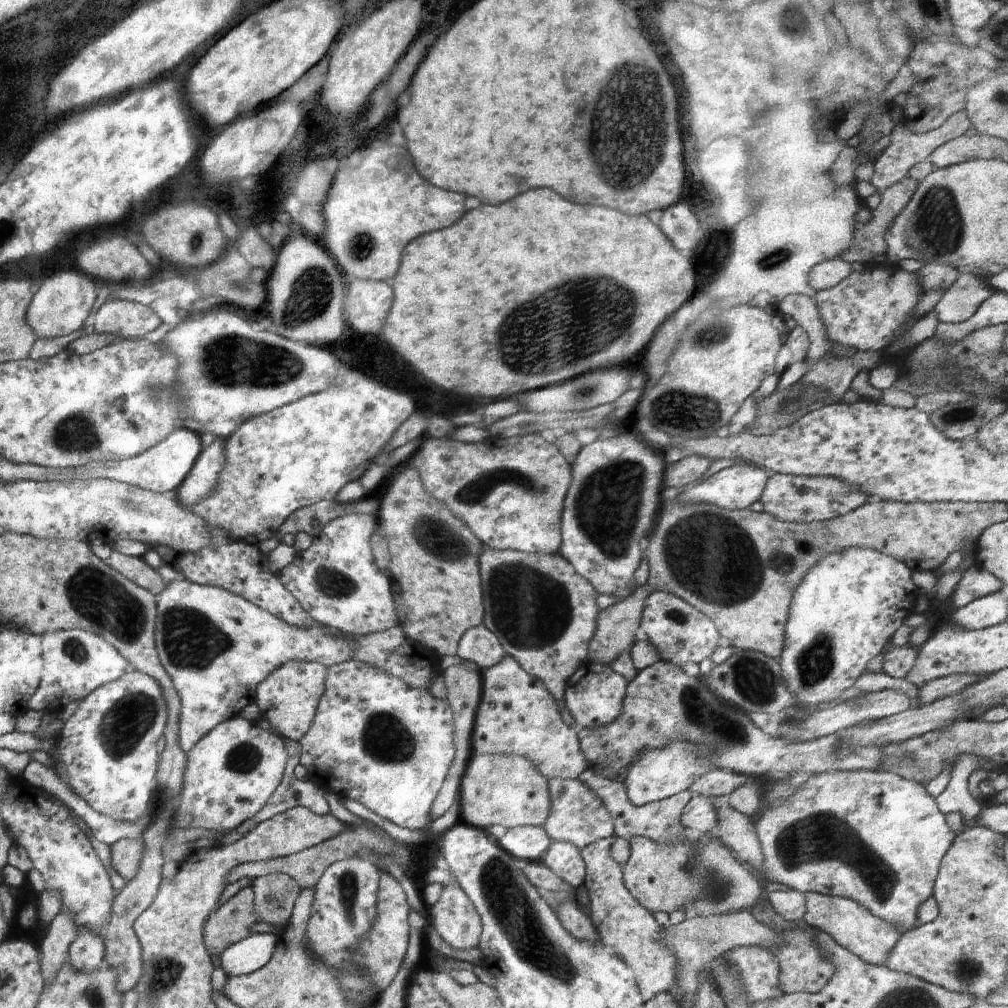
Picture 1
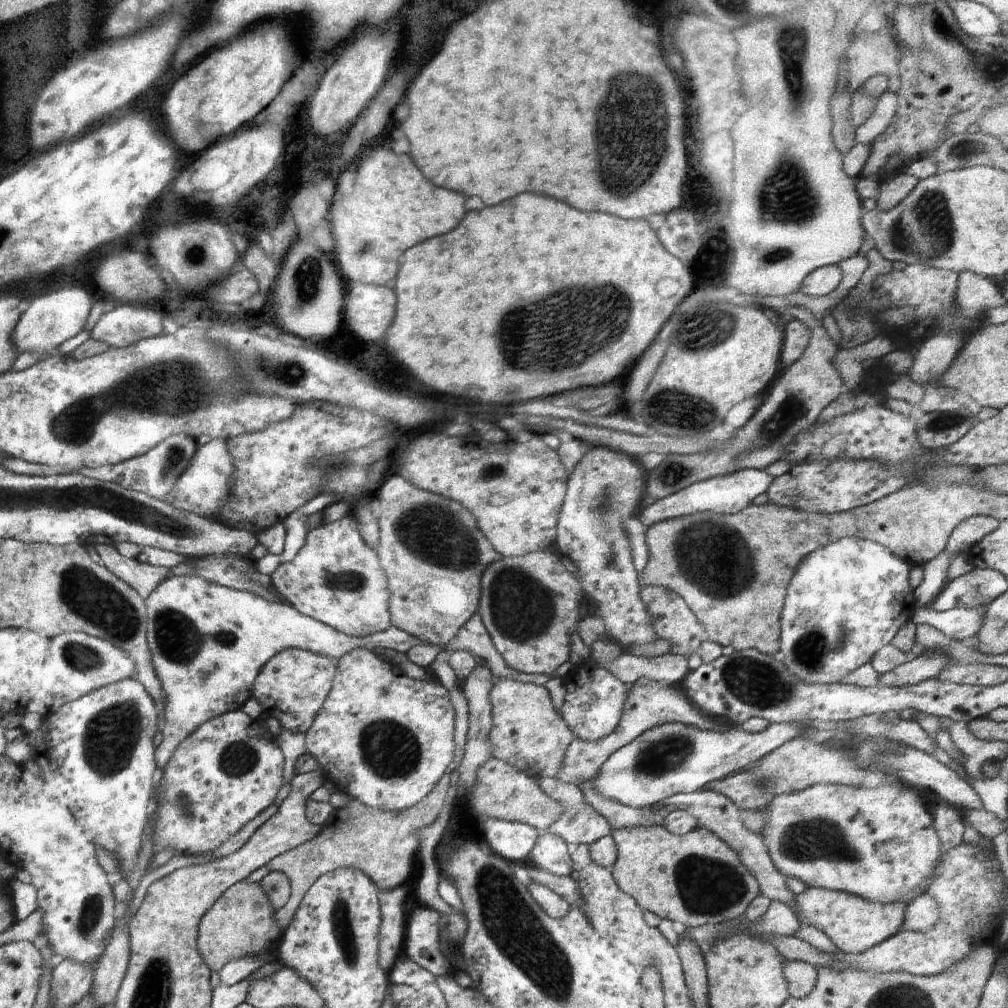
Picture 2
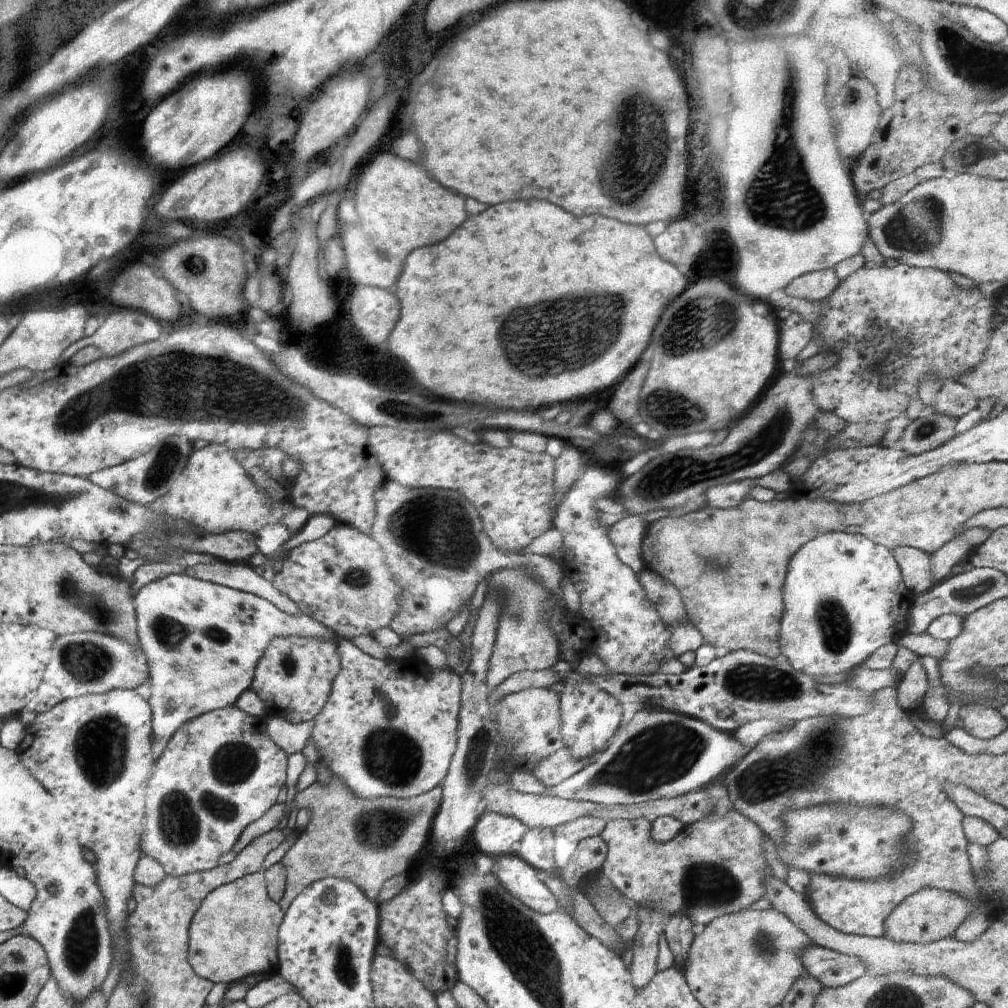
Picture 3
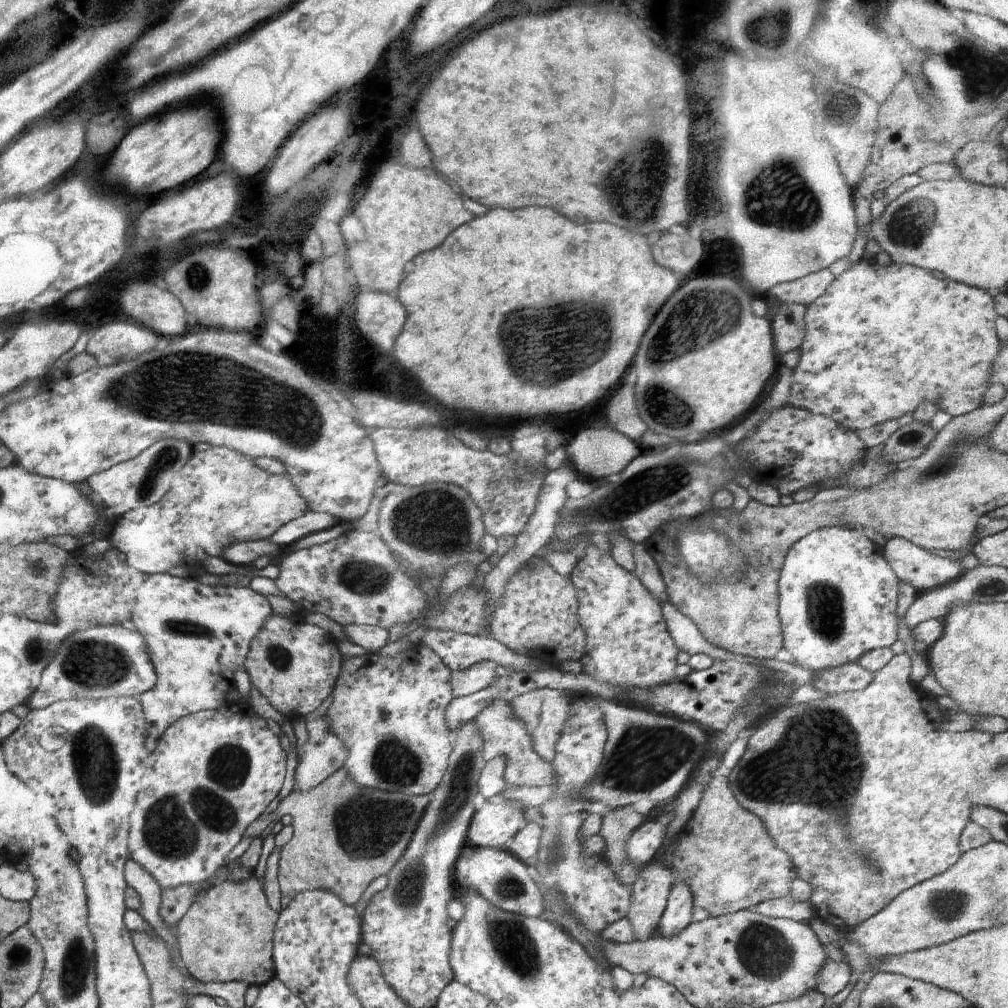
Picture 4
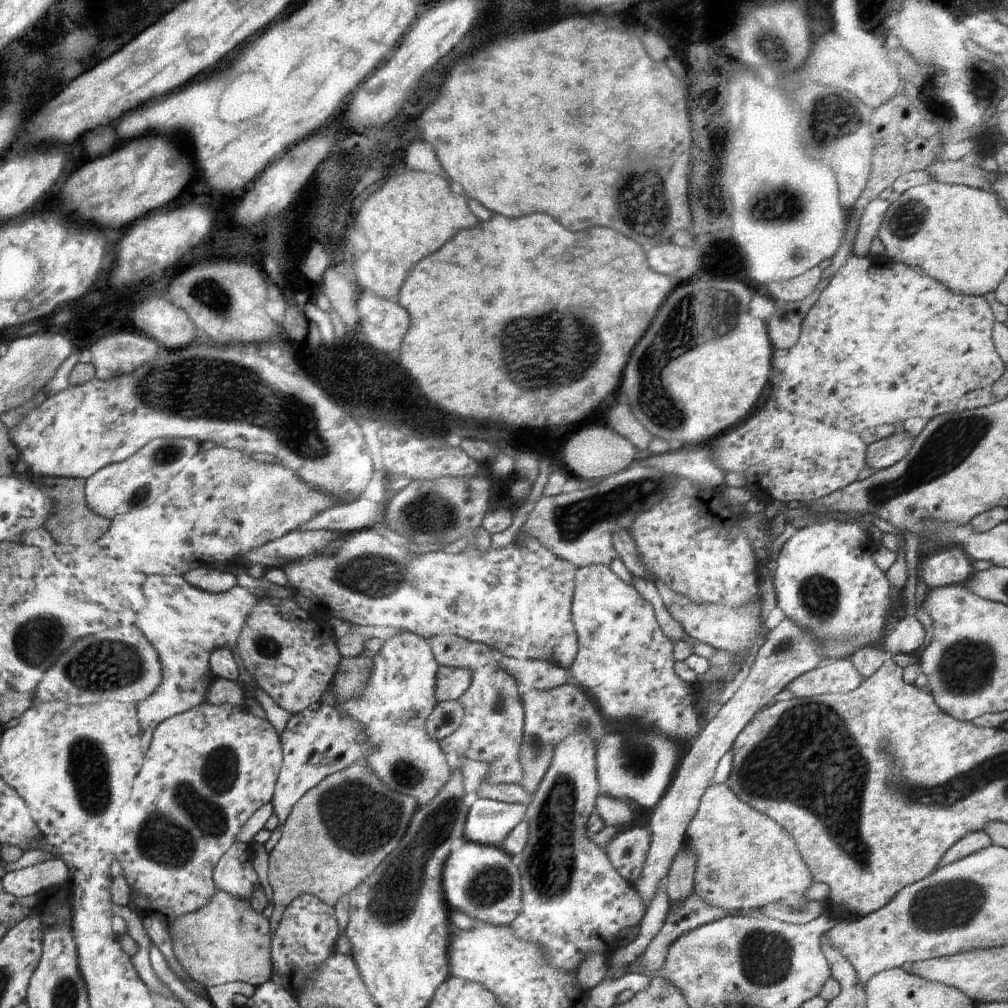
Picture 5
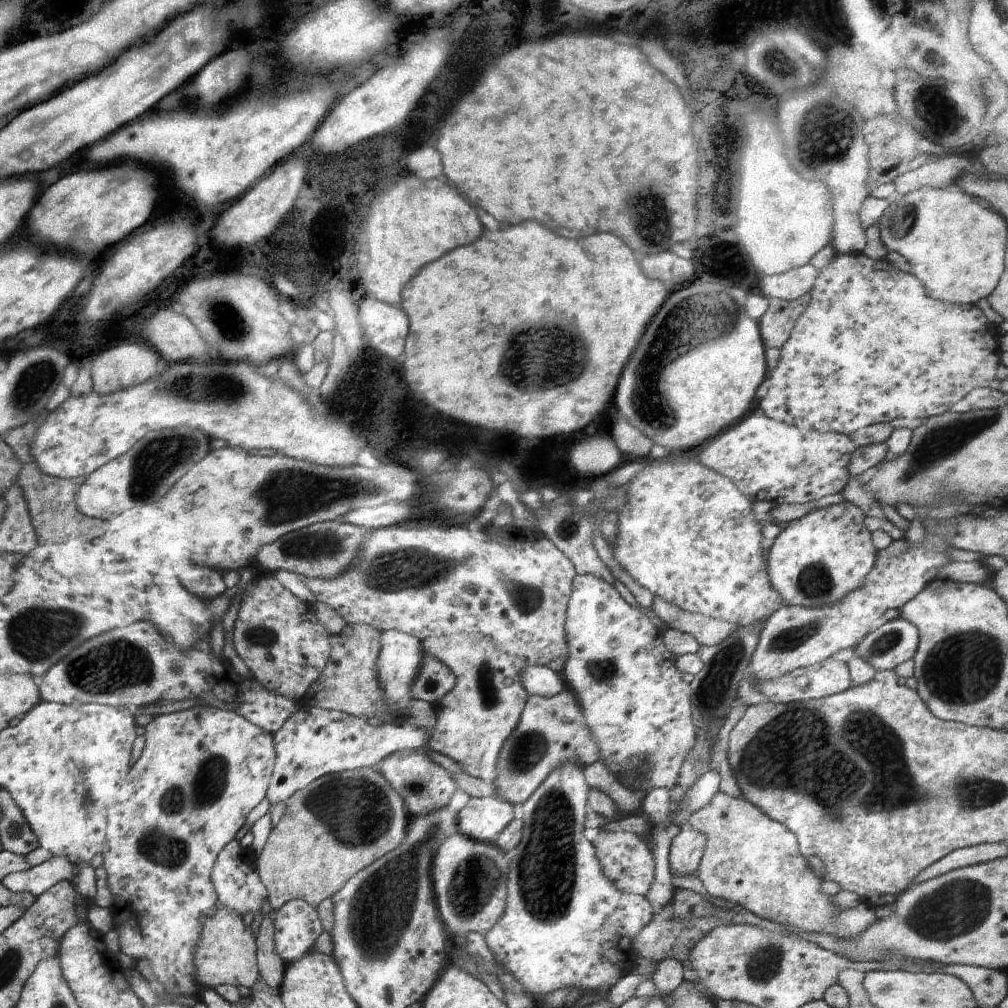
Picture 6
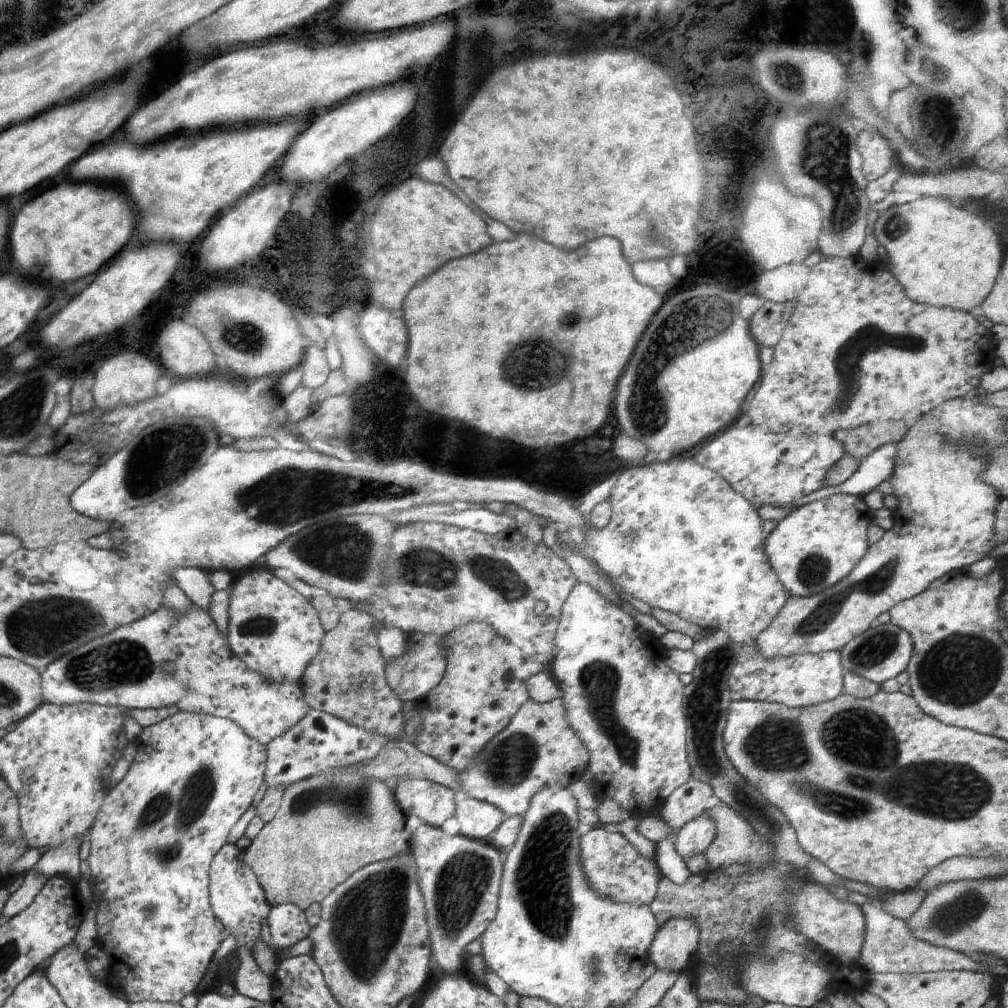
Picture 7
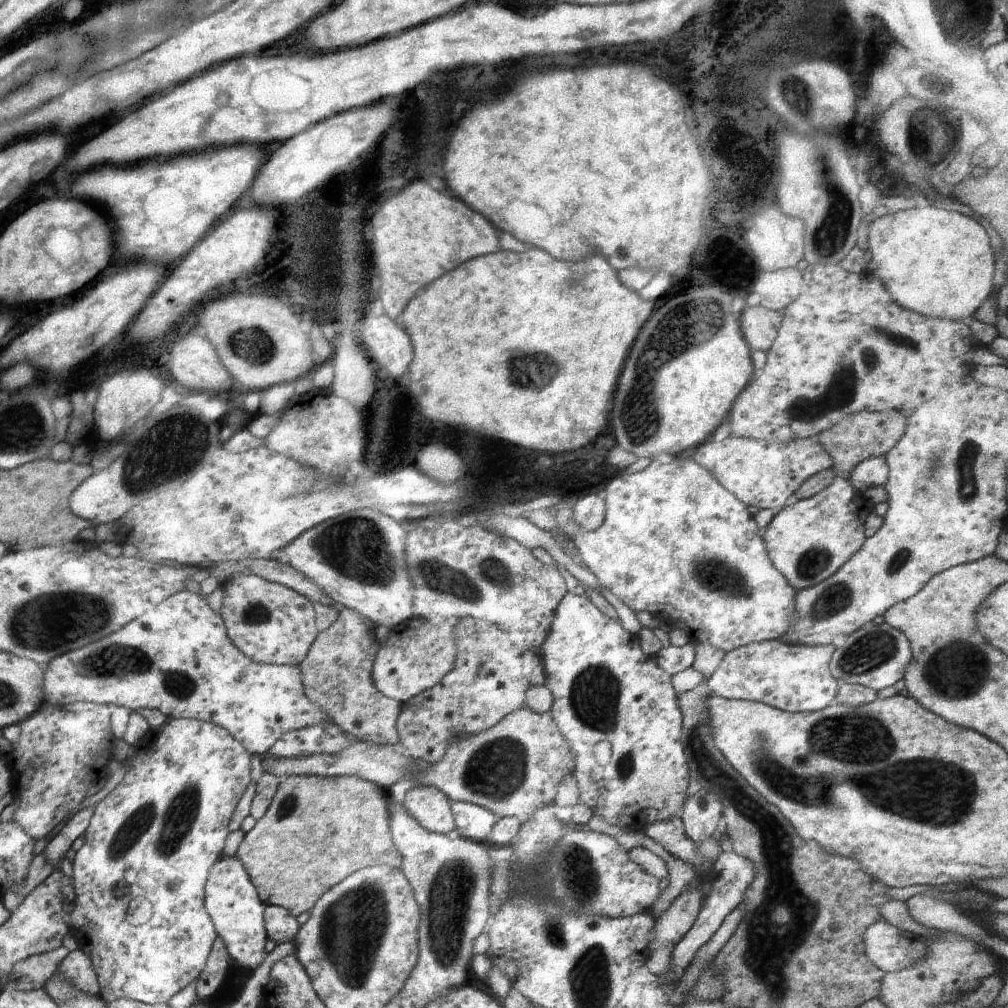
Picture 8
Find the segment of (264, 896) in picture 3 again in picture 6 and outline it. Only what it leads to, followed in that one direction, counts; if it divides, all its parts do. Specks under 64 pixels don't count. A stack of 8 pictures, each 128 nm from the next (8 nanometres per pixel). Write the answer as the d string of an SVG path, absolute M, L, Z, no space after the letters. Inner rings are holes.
M220 905L214 916L207 917L204 940L197 953L197 969L203 986L216 988L220 984L233 984L247 989L260 977L256 960L255 939L244 918L226 905Z

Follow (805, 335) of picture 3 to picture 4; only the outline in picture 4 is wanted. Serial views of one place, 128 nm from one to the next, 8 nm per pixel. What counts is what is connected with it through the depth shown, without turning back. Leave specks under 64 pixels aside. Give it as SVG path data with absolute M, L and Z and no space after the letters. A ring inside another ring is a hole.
M782 303L771 323L776 337L777 349L780 356L786 352L797 351L805 339L805 312L803 304Z

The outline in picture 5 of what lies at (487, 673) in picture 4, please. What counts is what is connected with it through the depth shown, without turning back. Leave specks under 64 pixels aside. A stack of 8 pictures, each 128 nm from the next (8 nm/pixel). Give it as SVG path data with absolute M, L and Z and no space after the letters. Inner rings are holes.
M441 665L437 672L437 700L459 701L472 678L471 670Z

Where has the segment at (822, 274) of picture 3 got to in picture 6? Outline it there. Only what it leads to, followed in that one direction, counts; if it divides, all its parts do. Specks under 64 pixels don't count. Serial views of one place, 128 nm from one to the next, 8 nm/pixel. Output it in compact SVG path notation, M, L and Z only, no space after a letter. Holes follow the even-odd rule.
M805 264L778 276L764 276L760 280L760 290L766 298L796 300L812 290L818 273L818 269L812 264Z

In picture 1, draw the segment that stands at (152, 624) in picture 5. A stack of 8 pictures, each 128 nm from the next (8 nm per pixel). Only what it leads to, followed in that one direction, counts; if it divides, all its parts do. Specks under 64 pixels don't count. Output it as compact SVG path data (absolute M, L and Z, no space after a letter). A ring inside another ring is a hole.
M184 577L171 582L166 587L166 590L158 597L157 649L159 650L159 655L161 656L162 662L165 664L166 670L170 673L170 676L173 676L174 688L176 688L180 700L182 700L182 702L180 702L180 710L175 715L175 719L180 722L180 744L187 753L192 751L193 748L201 742L202 738L208 735L210 731L213 731L218 725L242 715L245 708L248 707L249 704L255 702L257 698L257 688L260 686L262 680L270 673L276 671L277 668L281 667L284 663L289 663L290 660L296 659L307 660L319 662L328 668L329 666L337 665L352 659L357 652L355 640L348 635L341 635L340 633L335 635L329 627L319 627L314 623L308 623L307 625L291 625L288 621L273 615L268 609L263 609L255 605L252 601L246 600L245 596L222 587L195 583Z

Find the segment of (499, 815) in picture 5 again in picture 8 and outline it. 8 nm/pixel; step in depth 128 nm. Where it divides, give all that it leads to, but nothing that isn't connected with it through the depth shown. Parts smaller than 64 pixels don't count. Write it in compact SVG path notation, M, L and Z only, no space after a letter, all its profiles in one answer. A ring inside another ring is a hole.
M454 801L452 805L461 836L487 843L488 836L492 834L493 824L497 820L493 813L464 801Z

